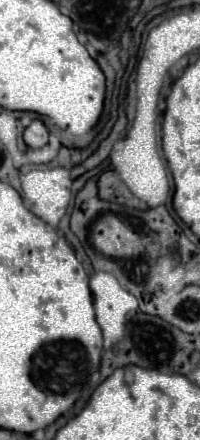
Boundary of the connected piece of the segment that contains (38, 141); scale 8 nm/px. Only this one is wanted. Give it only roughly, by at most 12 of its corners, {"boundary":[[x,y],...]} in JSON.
{"boundary":[[40,118],[24,130],[30,148],[48,144],[48,128]]}

